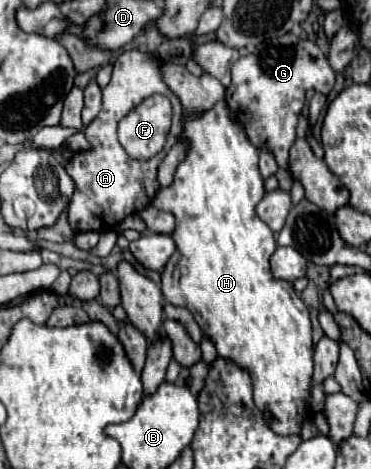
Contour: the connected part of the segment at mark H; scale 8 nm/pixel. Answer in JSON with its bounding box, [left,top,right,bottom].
[162,101,312,435]

